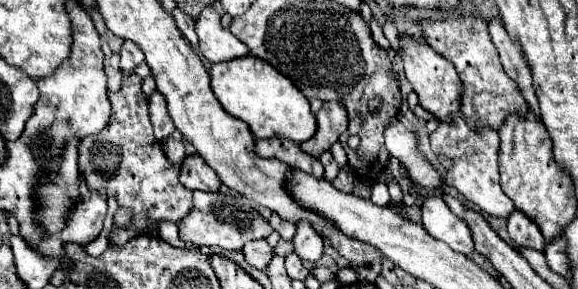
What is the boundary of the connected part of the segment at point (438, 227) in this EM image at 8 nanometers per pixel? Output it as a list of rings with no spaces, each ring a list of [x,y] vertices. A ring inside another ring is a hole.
[[[428,197],[424,203],[422,203],[422,227],[438,241],[444,241],[446,245],[450,245],[454,251],[458,253],[464,253],[464,255],[470,255],[474,251],[474,245],[472,245],[472,237],[468,233],[468,227],[464,225],[462,219],[458,219],[450,207],[440,199],[440,197]]]

